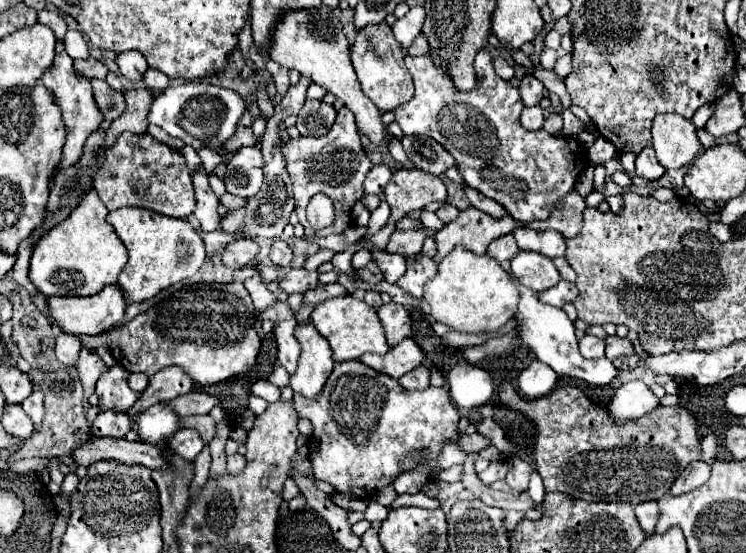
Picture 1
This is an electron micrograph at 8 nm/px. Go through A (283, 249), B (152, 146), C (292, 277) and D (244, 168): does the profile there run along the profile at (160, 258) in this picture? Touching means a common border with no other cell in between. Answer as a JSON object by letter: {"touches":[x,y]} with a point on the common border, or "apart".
{"A":"apart","B":{"touches":[150,210]},"C":"apart","D":"apart"}

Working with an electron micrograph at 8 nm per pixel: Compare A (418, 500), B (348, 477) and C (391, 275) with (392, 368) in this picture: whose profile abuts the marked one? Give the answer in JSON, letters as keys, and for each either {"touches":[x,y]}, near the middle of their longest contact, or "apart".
{"A":"apart","B":{"touches":[389,375]},"C":"apart"}

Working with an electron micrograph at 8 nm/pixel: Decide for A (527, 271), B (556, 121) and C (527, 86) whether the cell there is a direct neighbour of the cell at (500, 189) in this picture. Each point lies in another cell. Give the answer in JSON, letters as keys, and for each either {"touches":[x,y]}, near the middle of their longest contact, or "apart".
{"A":"apart","B":{"touches":[549,132]},"C":{"touches":[520,97]}}

